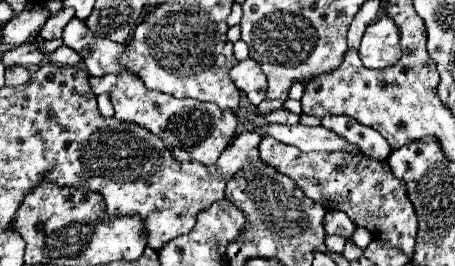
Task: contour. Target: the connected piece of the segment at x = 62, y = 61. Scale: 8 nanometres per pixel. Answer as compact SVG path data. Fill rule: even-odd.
M60 46L56 52L50 52L46 56L56 66L76 66L80 62L80 56L72 48L68 48L68 46Z

